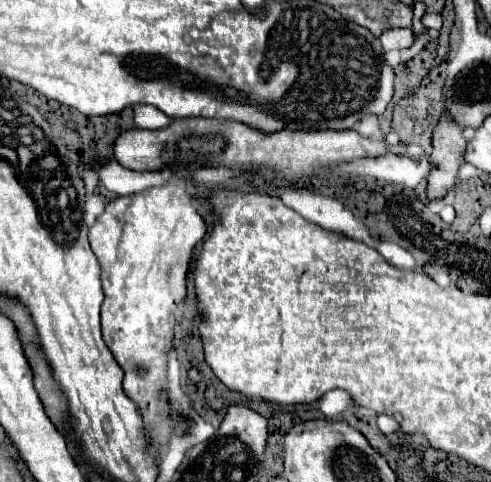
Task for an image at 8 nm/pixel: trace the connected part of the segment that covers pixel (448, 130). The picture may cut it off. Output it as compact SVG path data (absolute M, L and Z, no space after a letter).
M446 118L434 130L430 160L436 168L428 176L428 198L446 198L454 190L454 178L462 164L462 154L466 150L466 140L462 136L462 126Z

